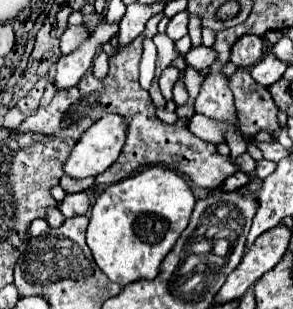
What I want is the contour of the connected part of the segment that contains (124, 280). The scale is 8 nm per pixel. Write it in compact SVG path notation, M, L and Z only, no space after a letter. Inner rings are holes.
M155 164L139 174L111 184L95 200L87 226L87 246L101 272L121 286L139 278L153 280L159 264L187 228L195 196L183 176Z

